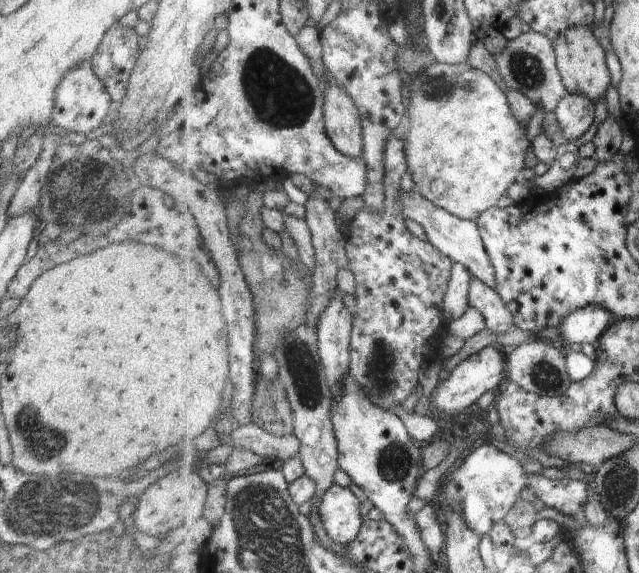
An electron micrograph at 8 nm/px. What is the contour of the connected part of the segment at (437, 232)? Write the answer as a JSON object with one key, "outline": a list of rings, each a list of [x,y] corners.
{"outline":[[[402,191],[402,206],[404,206],[407,218],[419,223],[425,229],[429,241],[438,247],[440,251],[448,254],[455,264],[461,263],[470,268],[472,275],[496,289],[496,286],[498,286],[496,284],[498,282],[496,280],[496,270],[494,270],[492,258],[490,258],[490,254],[486,250],[477,222],[454,216],[452,212],[448,212],[448,210],[432,204],[428,198],[424,198],[420,194],[420,191]]]}

